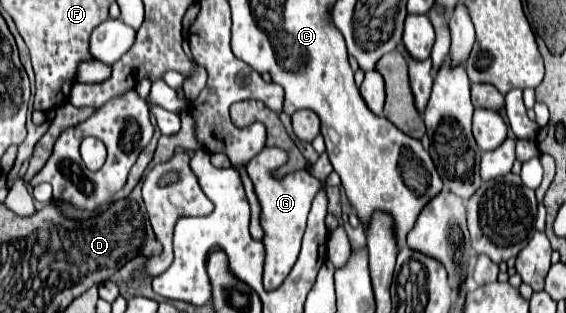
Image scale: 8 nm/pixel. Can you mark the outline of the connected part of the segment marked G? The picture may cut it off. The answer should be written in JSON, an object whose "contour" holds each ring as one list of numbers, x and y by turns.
{"contour":[[264,147,250,163,248,163,248,177,254,183,256,195,262,205,262,229,264,229,264,247,266,247,266,263,264,263,264,287,266,289,276,289,286,275,290,273,292,265,296,263,298,251,302,237,304,235,308,211,310,211,312,201,316,193,322,189,322,181,310,175,308,171,296,171,290,173,284,179,274,179,272,171,278,167,276,165,276,147]]}

